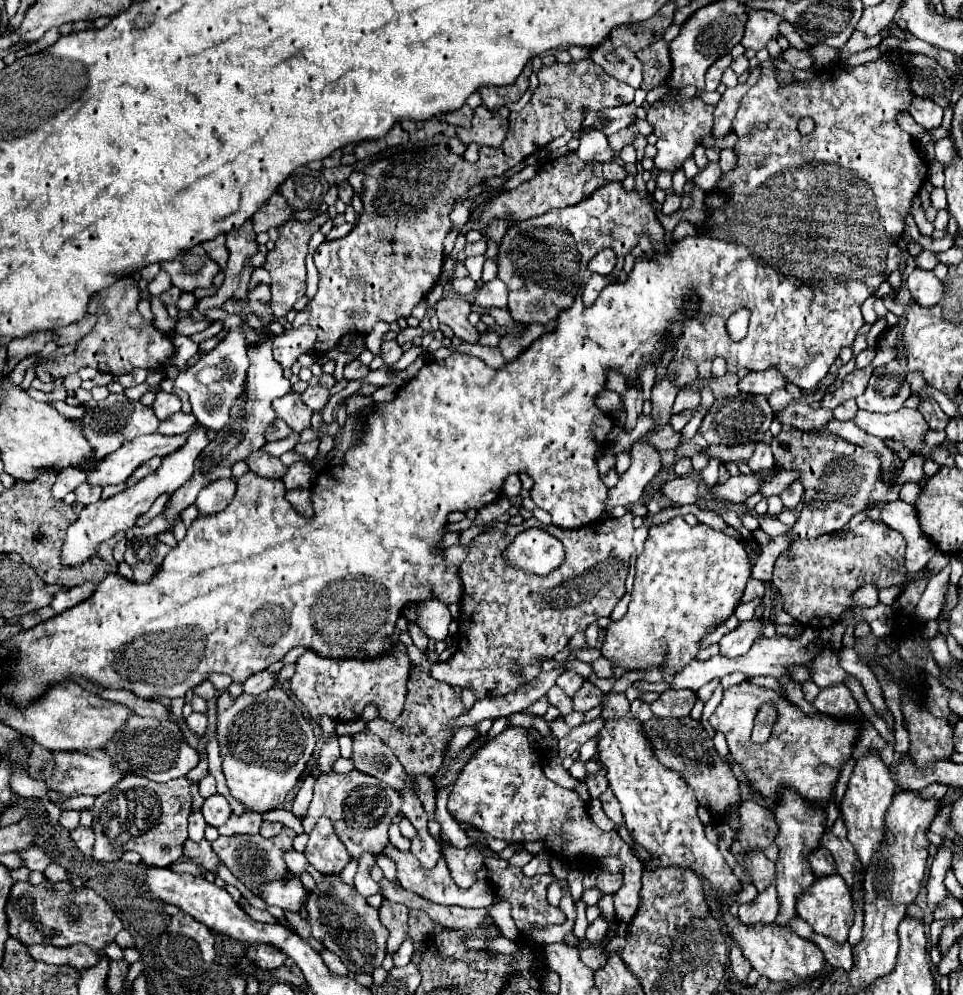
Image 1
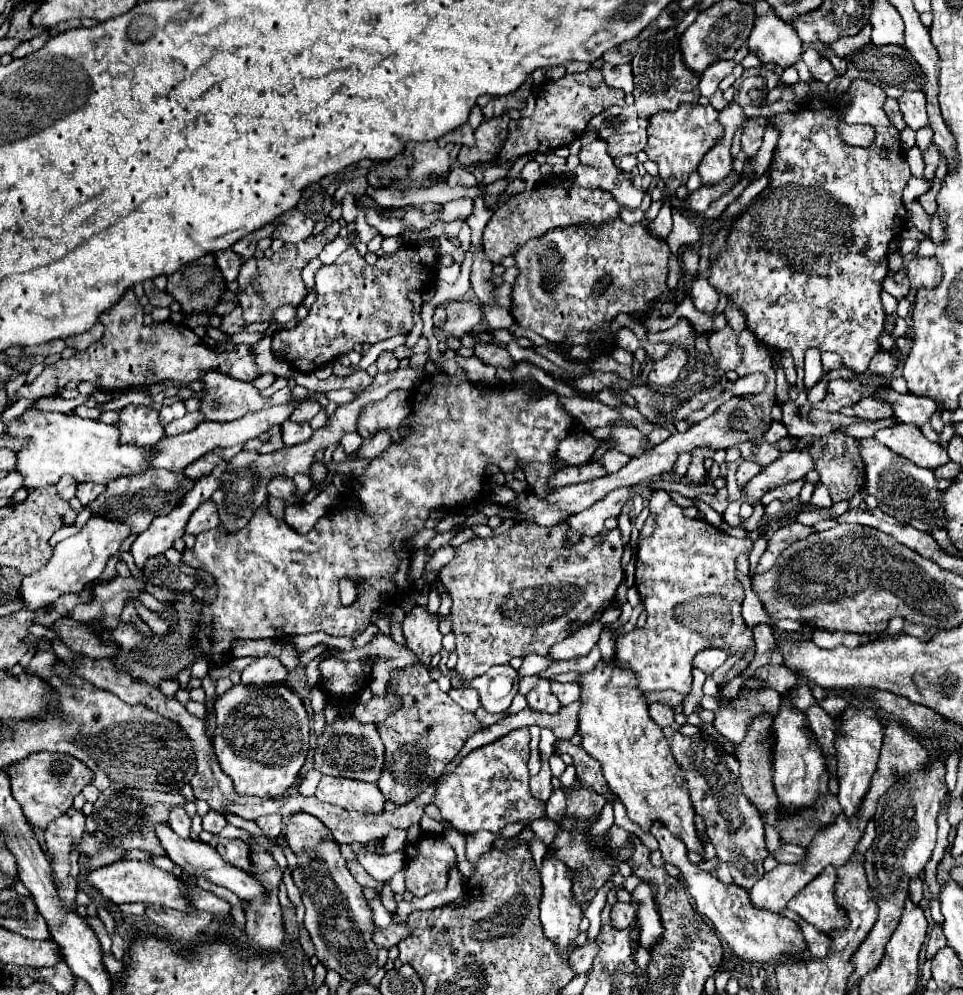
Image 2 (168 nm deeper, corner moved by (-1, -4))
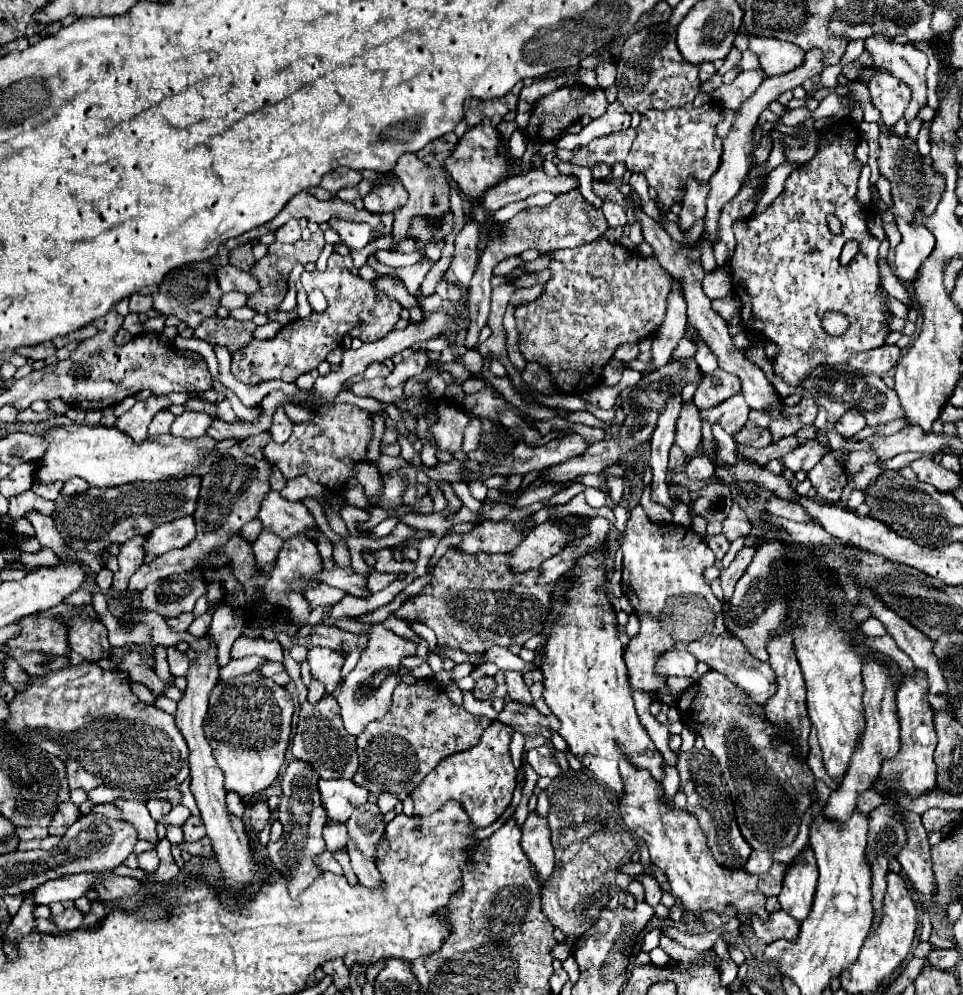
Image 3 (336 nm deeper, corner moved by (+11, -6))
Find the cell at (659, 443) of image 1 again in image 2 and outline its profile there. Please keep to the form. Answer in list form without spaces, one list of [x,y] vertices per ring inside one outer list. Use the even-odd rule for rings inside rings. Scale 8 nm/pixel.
[[[616,425],[612,429],[610,439],[614,441],[614,449],[620,453],[626,453],[630,457],[642,455],[646,451],[652,449],[652,445],[648,443],[648,437],[642,435],[636,427],[632,425]]]

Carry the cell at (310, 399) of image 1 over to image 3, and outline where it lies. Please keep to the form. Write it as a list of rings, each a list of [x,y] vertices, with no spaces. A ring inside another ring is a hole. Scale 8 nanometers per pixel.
[[[276,409],[274,419],[272,419],[272,427],[270,427],[272,441],[284,443],[284,441],[288,441],[290,433],[292,433],[292,421],[286,417],[286,413],[282,409]]]

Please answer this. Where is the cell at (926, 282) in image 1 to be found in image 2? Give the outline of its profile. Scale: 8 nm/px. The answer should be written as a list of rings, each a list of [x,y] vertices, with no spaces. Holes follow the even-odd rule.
[[[914,257],[908,263],[908,281],[914,291],[920,289],[936,289],[940,287],[940,265],[934,257]]]

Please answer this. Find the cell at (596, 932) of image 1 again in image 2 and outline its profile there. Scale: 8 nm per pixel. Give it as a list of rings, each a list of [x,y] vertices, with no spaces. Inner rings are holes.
[[[586,941],[586,945],[580,947],[580,951],[576,951],[576,955],[572,955],[572,969],[574,973],[584,973],[590,971],[594,957],[598,955],[600,947],[596,941]]]

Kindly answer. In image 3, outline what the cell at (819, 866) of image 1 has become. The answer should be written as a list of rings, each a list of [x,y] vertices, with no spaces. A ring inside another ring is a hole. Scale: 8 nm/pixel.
[[[752,851],[744,863],[744,871],[750,875],[766,875],[772,867],[772,855],[764,851]]]

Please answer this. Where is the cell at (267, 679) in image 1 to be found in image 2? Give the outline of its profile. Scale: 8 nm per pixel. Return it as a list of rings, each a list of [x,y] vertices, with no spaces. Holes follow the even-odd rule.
[[[262,657],[256,659],[242,671],[244,685],[268,685],[268,683],[282,683],[286,681],[288,671],[276,657]]]

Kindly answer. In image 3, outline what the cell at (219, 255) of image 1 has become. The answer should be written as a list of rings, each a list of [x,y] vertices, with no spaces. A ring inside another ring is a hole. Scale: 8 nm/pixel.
[[[232,265],[218,267],[216,275],[218,275],[218,285],[220,285],[220,289],[224,293],[242,291],[242,293],[252,295],[252,293],[256,293],[260,289],[260,283],[258,283],[258,279],[254,275],[244,273],[244,271],[240,271],[240,269],[232,267]]]

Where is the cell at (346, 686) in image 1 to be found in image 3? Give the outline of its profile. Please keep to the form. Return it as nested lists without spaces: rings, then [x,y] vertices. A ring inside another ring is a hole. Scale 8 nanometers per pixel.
[[[312,647],[308,651],[308,663],[312,669],[312,677],[322,681],[326,691],[332,693],[336,689],[336,685],[340,683],[342,675],[342,665],[346,659],[344,651],[334,651],[334,649],[322,649],[322,647]]]

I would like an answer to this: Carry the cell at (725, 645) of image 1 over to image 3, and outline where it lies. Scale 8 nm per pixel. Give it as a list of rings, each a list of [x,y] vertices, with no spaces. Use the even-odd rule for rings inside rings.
[[[668,649],[656,661],[658,677],[692,677],[696,671],[696,659],[686,649]]]

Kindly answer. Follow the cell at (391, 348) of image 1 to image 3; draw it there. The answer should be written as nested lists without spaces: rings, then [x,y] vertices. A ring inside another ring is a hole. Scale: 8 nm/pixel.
[[[372,363],[368,365],[368,369],[364,371],[364,379],[374,379],[374,377],[386,377],[390,373],[390,369],[384,363]]]

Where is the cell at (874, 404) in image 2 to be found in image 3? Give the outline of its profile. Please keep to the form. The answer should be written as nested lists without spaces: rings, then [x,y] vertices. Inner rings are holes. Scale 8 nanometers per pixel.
[[[846,411],[838,421],[836,421],[836,431],[842,437],[852,437],[856,435],[860,429],[864,429],[866,419],[862,415],[858,415],[856,411]]]

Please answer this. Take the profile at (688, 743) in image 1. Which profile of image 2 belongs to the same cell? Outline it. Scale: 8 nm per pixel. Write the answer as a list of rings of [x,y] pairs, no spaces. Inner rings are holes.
[[[668,727],[664,729],[664,737],[670,743],[678,767],[684,771],[690,799],[694,803],[696,813],[706,823],[706,833],[714,843],[716,853],[730,867],[734,883],[750,891],[752,885],[764,875],[762,863],[768,853],[764,845],[764,827],[760,821],[760,811],[744,795],[740,785],[738,761],[732,755],[728,755],[722,749],[722,745],[710,735],[688,737],[682,735],[678,729]]]

